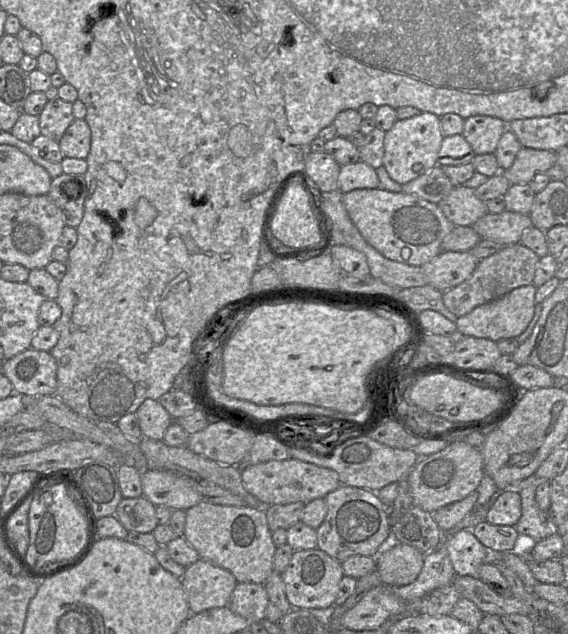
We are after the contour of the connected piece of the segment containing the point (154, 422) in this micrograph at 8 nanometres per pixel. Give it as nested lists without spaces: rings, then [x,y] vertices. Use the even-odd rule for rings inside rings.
[[[146,399],[136,410],[143,437],[162,440],[174,419],[158,400]]]

